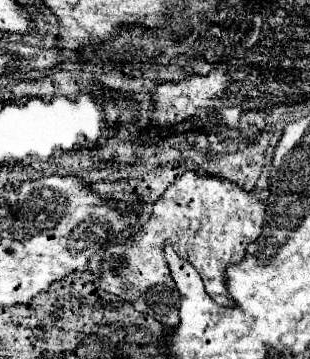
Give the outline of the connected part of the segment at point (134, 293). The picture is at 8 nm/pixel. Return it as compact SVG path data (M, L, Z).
M185 172L179 180L175 180L165 192L163 196L153 204L153 212L149 216L149 220L139 228L135 234L129 236L121 236L117 238L109 250L101 252L101 288L105 292L113 292L115 296L123 298L125 302L133 304L135 310L143 312L143 314L151 314L155 320L159 320L165 328L173 330L177 326L177 312L179 312L179 290L171 278L169 268L167 268L167 260L165 260L163 246L165 240L171 240L171 246L175 248L175 252L179 254L179 258L191 262L203 284L207 294L221 306L229 308L233 306L233 298L227 290L227 282L225 282L225 268L229 264L239 264L245 258L247 246L259 238L261 228L265 222L265 204L259 202L255 198L255 194L249 194L245 190L241 190L237 184L227 182L223 178L217 176L207 176L203 172Z

